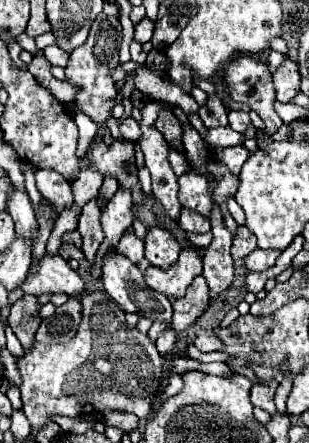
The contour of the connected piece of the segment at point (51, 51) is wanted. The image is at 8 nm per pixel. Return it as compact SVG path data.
M47 46L47 48L43 50L43 56L45 56L51 64L57 64L57 66L63 66L63 68L65 68L65 64L67 64L67 60L69 60L69 56L63 54L63 50L61 50L61 48L55 48L55 46Z

